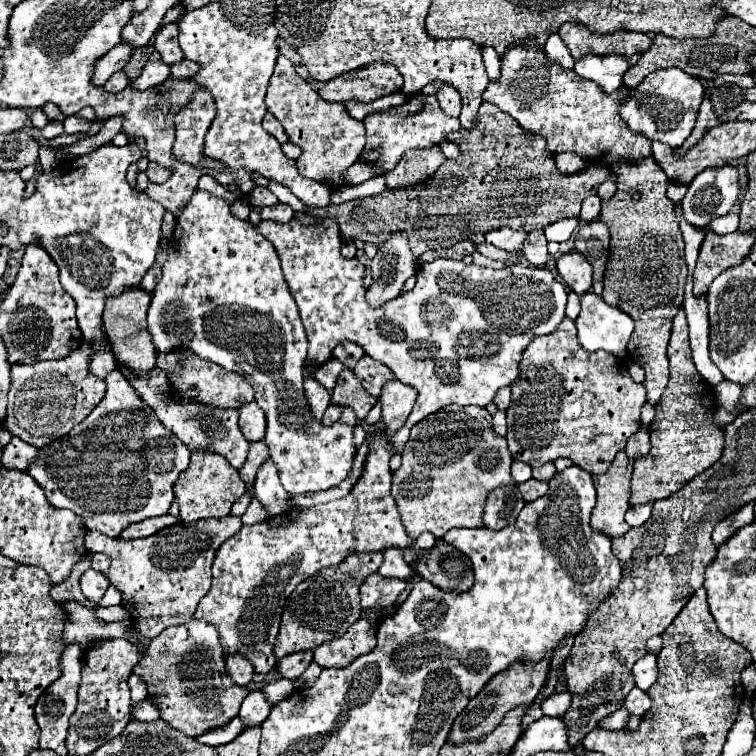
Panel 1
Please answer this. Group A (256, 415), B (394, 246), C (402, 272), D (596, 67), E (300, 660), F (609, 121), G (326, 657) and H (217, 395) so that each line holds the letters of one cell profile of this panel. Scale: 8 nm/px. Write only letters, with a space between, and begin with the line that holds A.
A
B C
D
E
F
G
H

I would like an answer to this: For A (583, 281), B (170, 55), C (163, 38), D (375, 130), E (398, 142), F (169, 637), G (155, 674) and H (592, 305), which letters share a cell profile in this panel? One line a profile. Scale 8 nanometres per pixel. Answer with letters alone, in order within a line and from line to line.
A
B C
D E
F G
H

